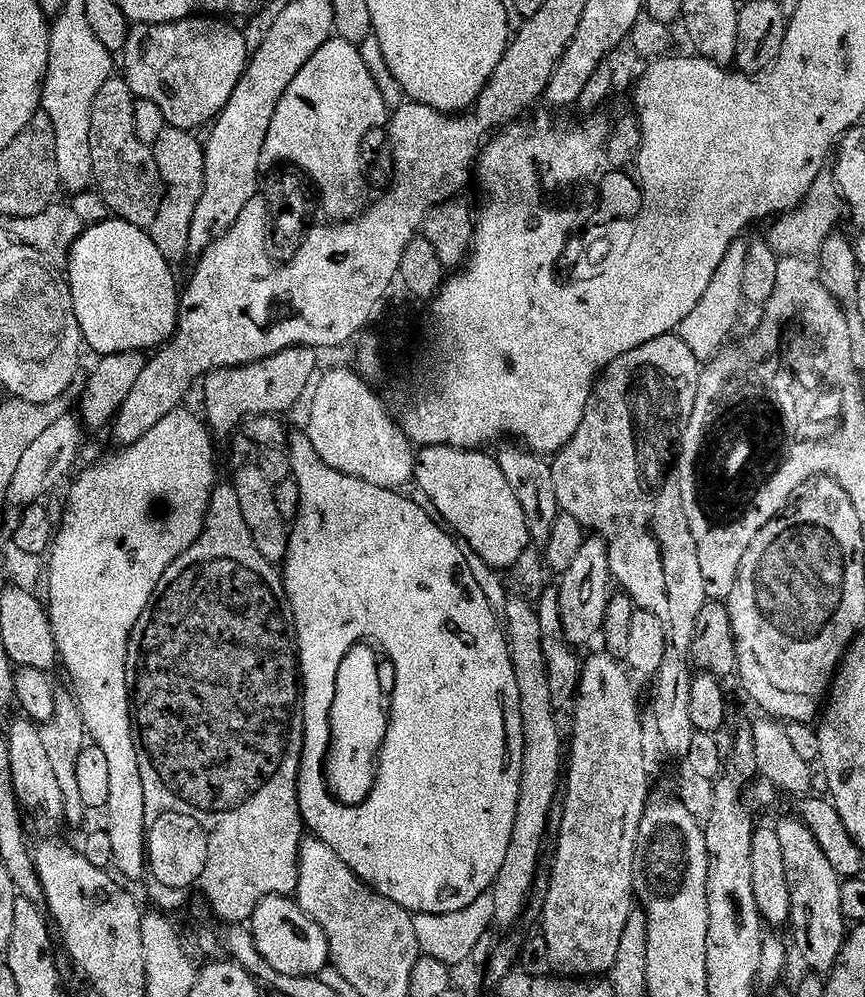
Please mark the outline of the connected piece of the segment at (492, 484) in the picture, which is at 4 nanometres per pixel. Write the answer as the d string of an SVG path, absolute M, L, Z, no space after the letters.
M423 447L416 457L416 474L414 477L416 486L422 490L423 494L430 500L429 505L440 514L439 519L455 534L468 540L470 545L476 550L478 556L486 561L492 568L499 572L504 572L506 568L513 569L519 562L520 557L531 545L531 536L529 528L526 526L526 516L523 513L522 506L519 505L517 495L510 487L510 482L506 479L506 474L502 473L499 461L492 455L486 455L486 452L480 450L467 450L454 447Z

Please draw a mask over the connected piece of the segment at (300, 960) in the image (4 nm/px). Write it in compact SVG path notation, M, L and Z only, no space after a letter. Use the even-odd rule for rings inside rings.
M268 895L255 908L250 931L258 952L280 974L300 978L317 977L329 965L329 942L325 932L293 899Z

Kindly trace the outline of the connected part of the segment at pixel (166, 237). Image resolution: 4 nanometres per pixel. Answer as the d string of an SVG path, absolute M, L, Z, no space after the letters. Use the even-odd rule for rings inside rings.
M203 127L197 129L195 134L187 129L164 128L158 142L153 144L155 161L158 162L158 178L164 182L166 192L162 202L157 205L152 224L148 226L151 240L161 251L162 256L171 264L178 264L189 255L188 236L190 222L193 221L194 210L197 209L198 201L202 196L205 184L205 160L203 147L209 142L211 129ZM196 136L196 139L193 137Z

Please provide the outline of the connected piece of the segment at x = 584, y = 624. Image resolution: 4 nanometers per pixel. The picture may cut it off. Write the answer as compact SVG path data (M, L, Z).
M599 538L585 539L570 570L566 570L559 580L562 630L573 648L580 650L583 649L583 644L590 643L595 636L597 639L604 631L608 597L614 588L606 542Z

